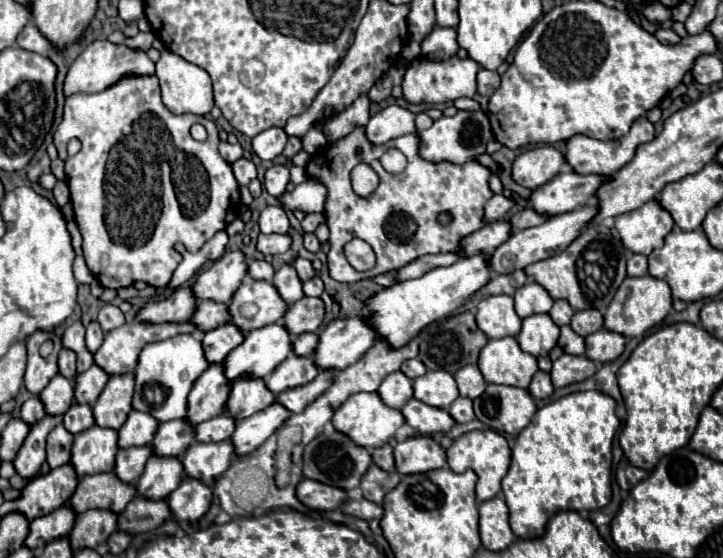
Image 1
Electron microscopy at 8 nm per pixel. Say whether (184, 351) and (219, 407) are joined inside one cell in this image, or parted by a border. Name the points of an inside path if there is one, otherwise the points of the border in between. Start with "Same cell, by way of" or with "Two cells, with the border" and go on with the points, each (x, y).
Two cells, with the border (186, 418), (186, 410), (188, 410), (189, 393), (191, 392), (191, 389), (193, 388), (195, 381), (197, 381), (197, 379), (209, 368), (210, 364)

